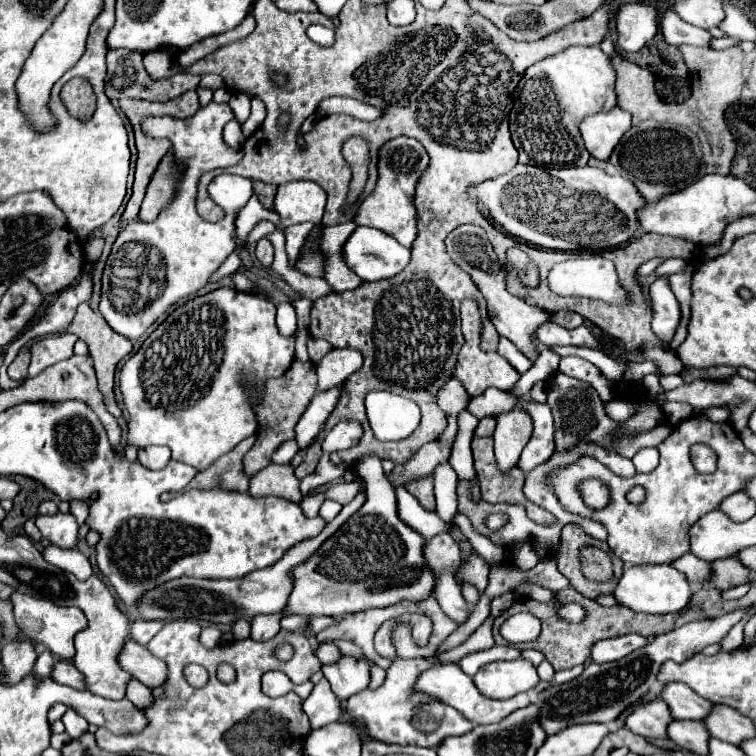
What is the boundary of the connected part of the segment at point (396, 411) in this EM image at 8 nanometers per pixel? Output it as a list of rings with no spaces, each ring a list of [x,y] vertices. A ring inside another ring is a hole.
[[[387,390],[369,392],[365,406],[369,424],[379,441],[403,440],[413,434],[419,424],[419,406]]]

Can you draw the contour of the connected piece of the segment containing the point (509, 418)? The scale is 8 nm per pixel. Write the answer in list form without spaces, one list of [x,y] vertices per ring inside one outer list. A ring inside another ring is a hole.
[[[511,410],[509,414],[497,416],[497,430],[495,438],[495,458],[497,468],[505,474],[517,466],[519,456],[529,442],[533,432],[533,422],[527,412]]]

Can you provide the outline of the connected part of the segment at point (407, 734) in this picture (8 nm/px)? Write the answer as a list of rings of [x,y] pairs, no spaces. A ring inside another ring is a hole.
[[[431,656],[431,658],[413,658],[413,660],[403,660],[403,658],[395,658],[393,664],[387,668],[387,678],[385,682],[371,690],[363,690],[355,696],[351,696],[347,700],[347,714],[353,718],[353,722],[357,722],[361,728],[363,728],[363,734],[373,738],[373,740],[379,740],[379,742],[387,742],[387,744],[403,744],[403,746],[423,746],[423,748],[437,748],[445,738],[449,736],[461,736],[461,734],[467,734],[471,732],[473,724],[463,718],[459,712],[445,712],[445,718],[443,722],[439,724],[439,728],[431,734],[423,734],[423,732],[417,732],[413,726],[411,726],[411,718],[415,714],[415,706],[419,706],[421,702],[429,702],[427,700],[427,694],[423,692],[415,692],[415,680],[419,678],[421,672],[425,672],[427,668],[431,666],[437,666],[441,664],[437,656]]]

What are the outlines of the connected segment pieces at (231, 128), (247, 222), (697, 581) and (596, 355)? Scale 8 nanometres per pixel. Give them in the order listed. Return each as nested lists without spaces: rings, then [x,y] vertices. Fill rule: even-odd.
[[[231,120],[225,130],[223,130],[223,142],[235,150],[241,150],[243,144],[245,144],[245,136],[241,132],[241,126],[237,120]]]
[[[257,194],[251,196],[251,200],[247,202],[247,206],[239,212],[237,216],[237,238],[241,240],[241,246],[247,248],[247,236],[249,232],[261,222],[261,220],[269,220],[273,222],[275,226],[279,226],[279,216],[275,210],[265,210],[259,200],[257,200]]]
[[[685,554],[679,560],[673,562],[673,566],[683,572],[689,580],[689,584],[693,584],[695,588],[703,588],[703,584],[709,582],[711,578],[711,564],[705,560],[699,560],[693,554]]]
[[[553,346],[551,350],[555,350],[557,354],[561,354],[561,356],[581,356],[581,358],[585,358],[585,360],[589,360],[591,364],[595,364],[599,370],[601,370],[601,374],[607,378],[607,380],[611,380],[611,382],[619,382],[621,378],[623,378],[623,372],[625,372],[625,366],[623,364],[619,364],[619,362],[615,362],[615,360],[611,360],[607,354],[603,354],[603,352],[599,352],[599,350],[589,350],[589,348],[577,348],[577,346]]]

